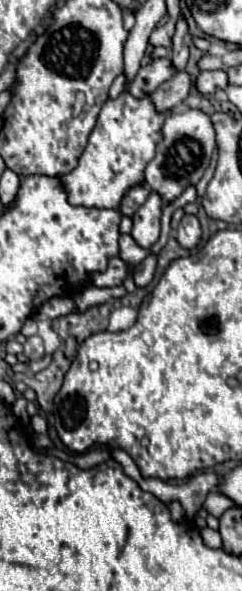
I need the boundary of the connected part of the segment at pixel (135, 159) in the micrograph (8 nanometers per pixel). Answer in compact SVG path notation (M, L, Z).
M119 94L119 98L115 100L107 100L99 112L97 124L89 136L89 144L83 152L83 156L79 158L79 166L75 170L71 170L69 174L59 176L59 184L63 186L63 190L67 192L67 198L73 206L95 206L95 208L119 208L119 202L123 198L123 194L135 186L135 184L143 184L143 170L147 166L147 162L155 156L155 146L161 140L161 124L167 118L165 114L155 112L149 96L137 100L131 94Z

